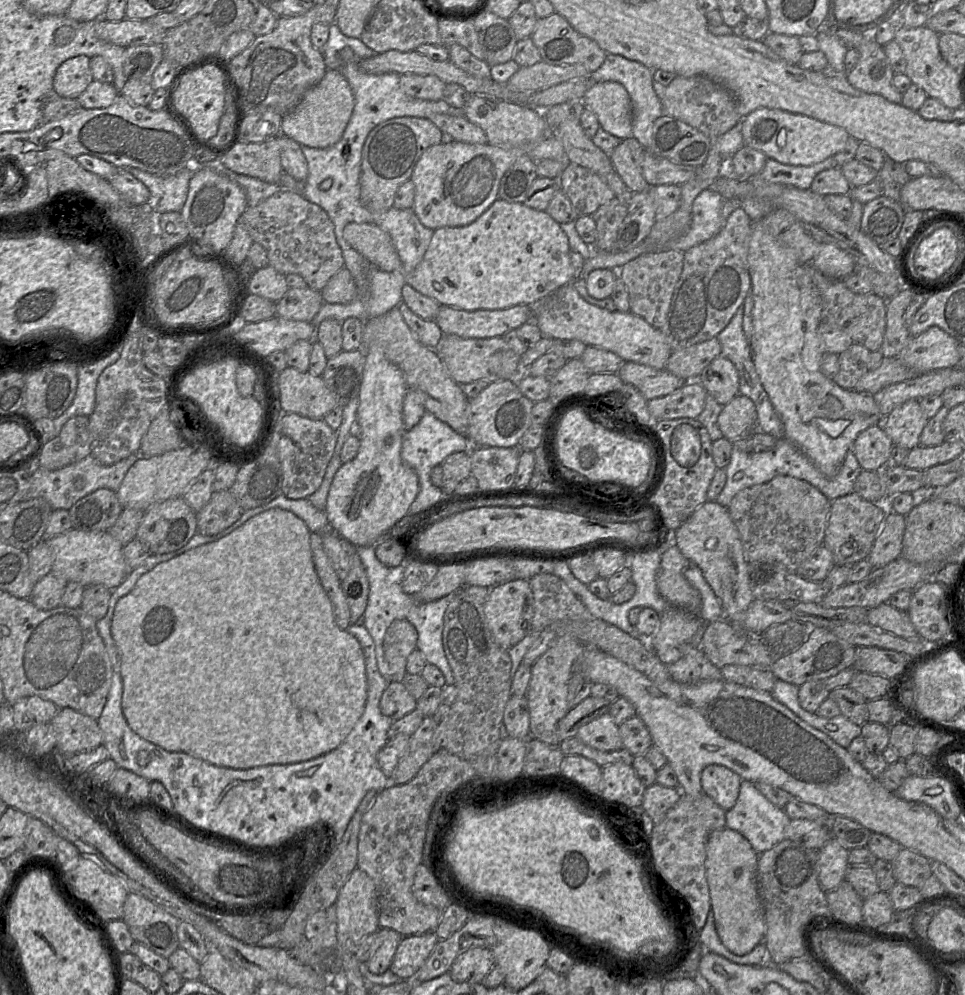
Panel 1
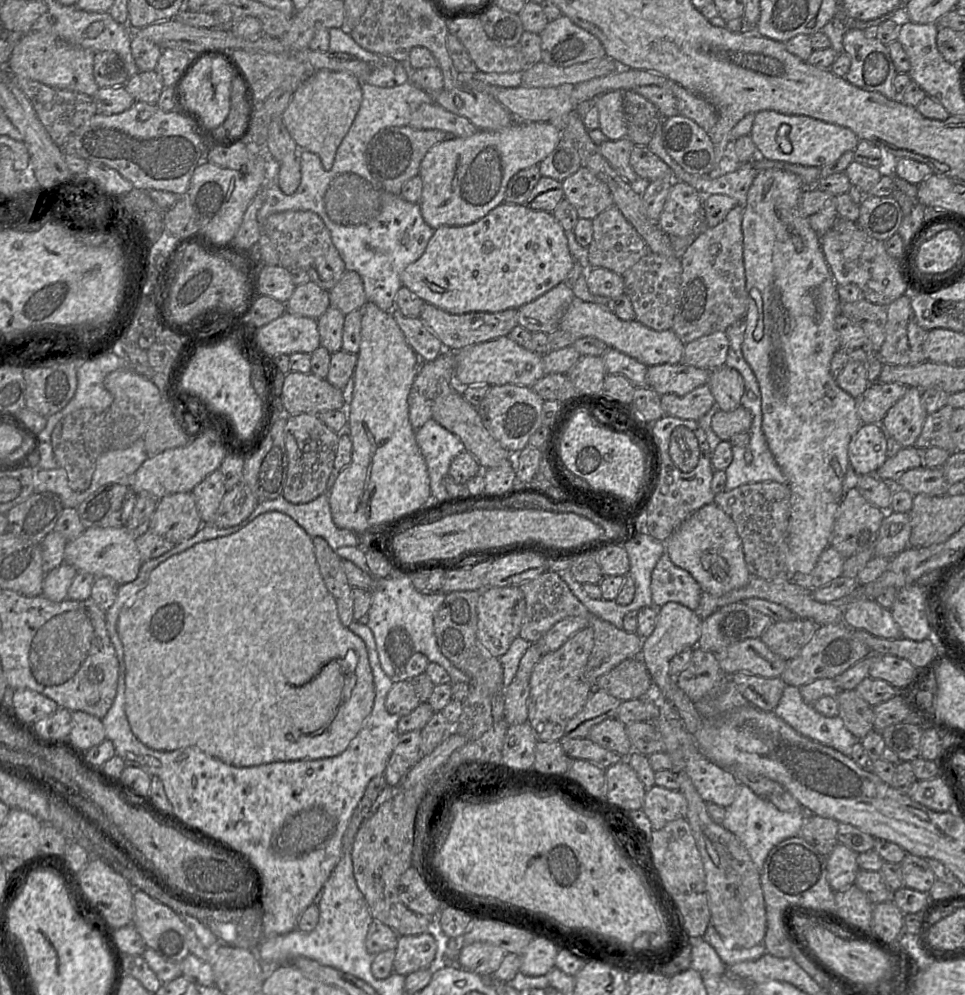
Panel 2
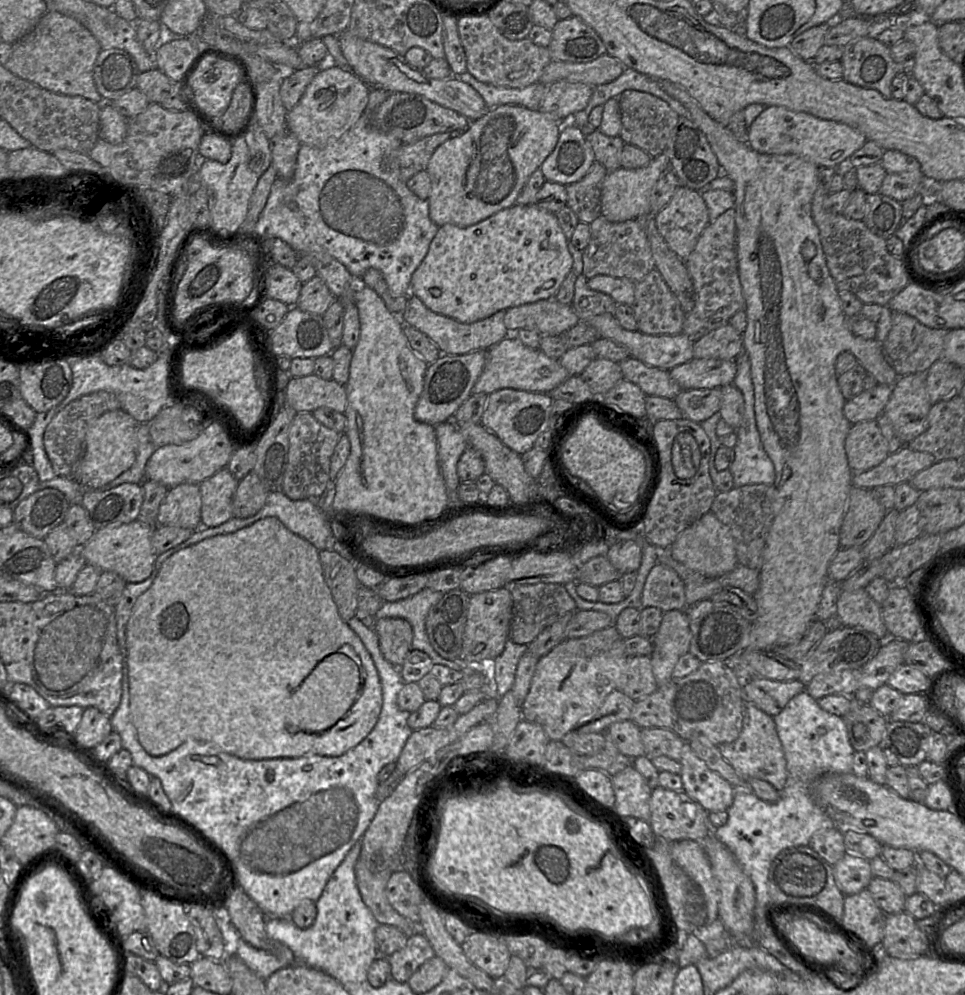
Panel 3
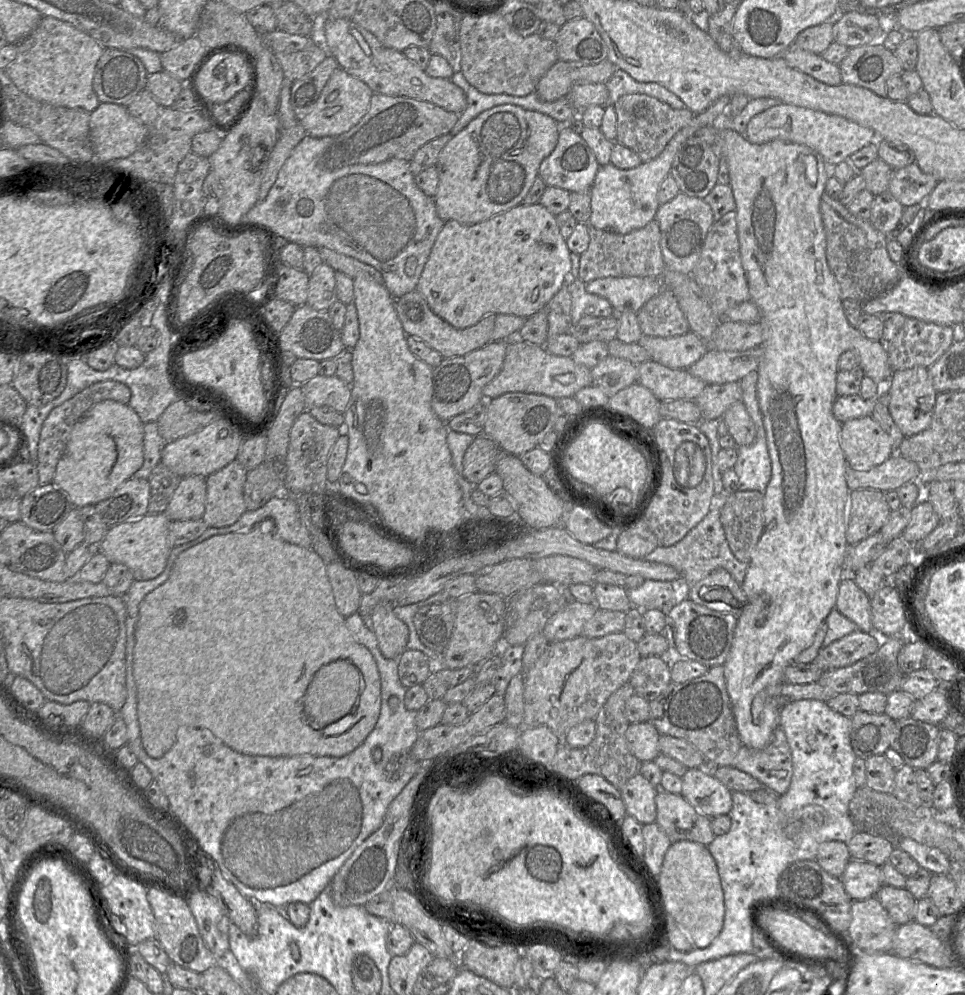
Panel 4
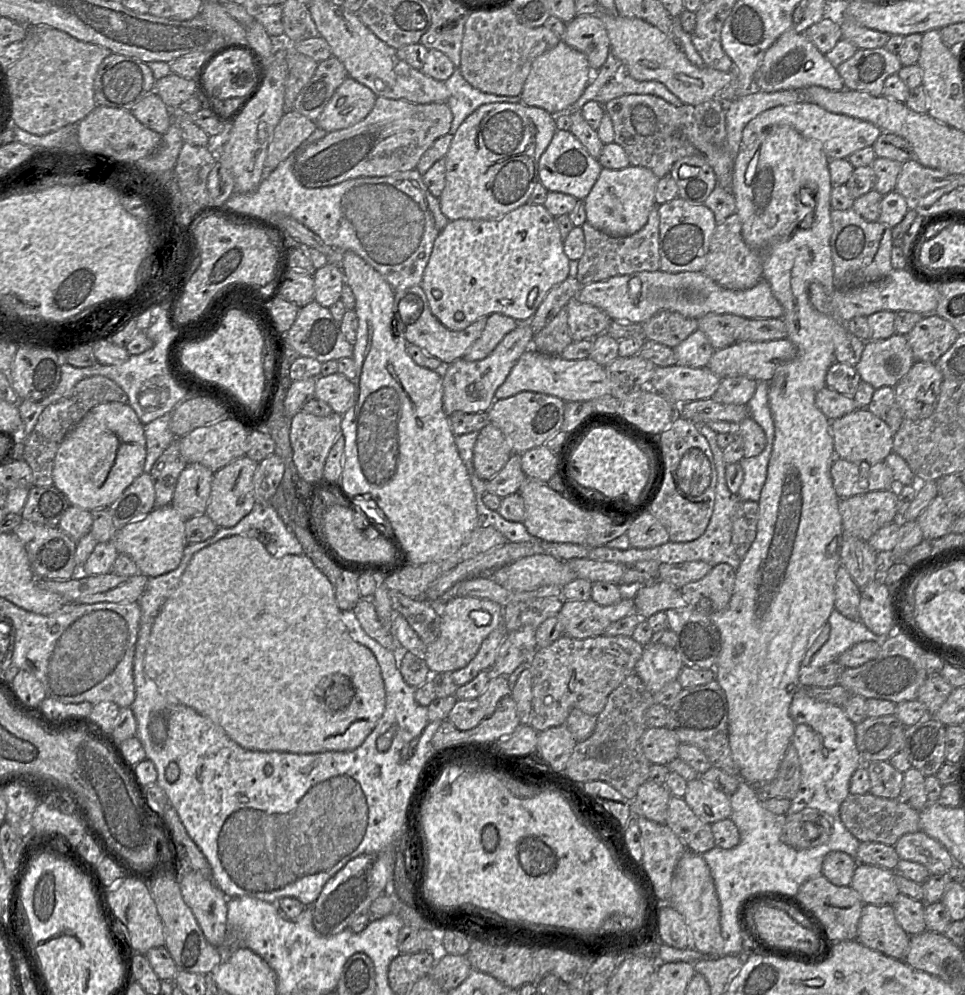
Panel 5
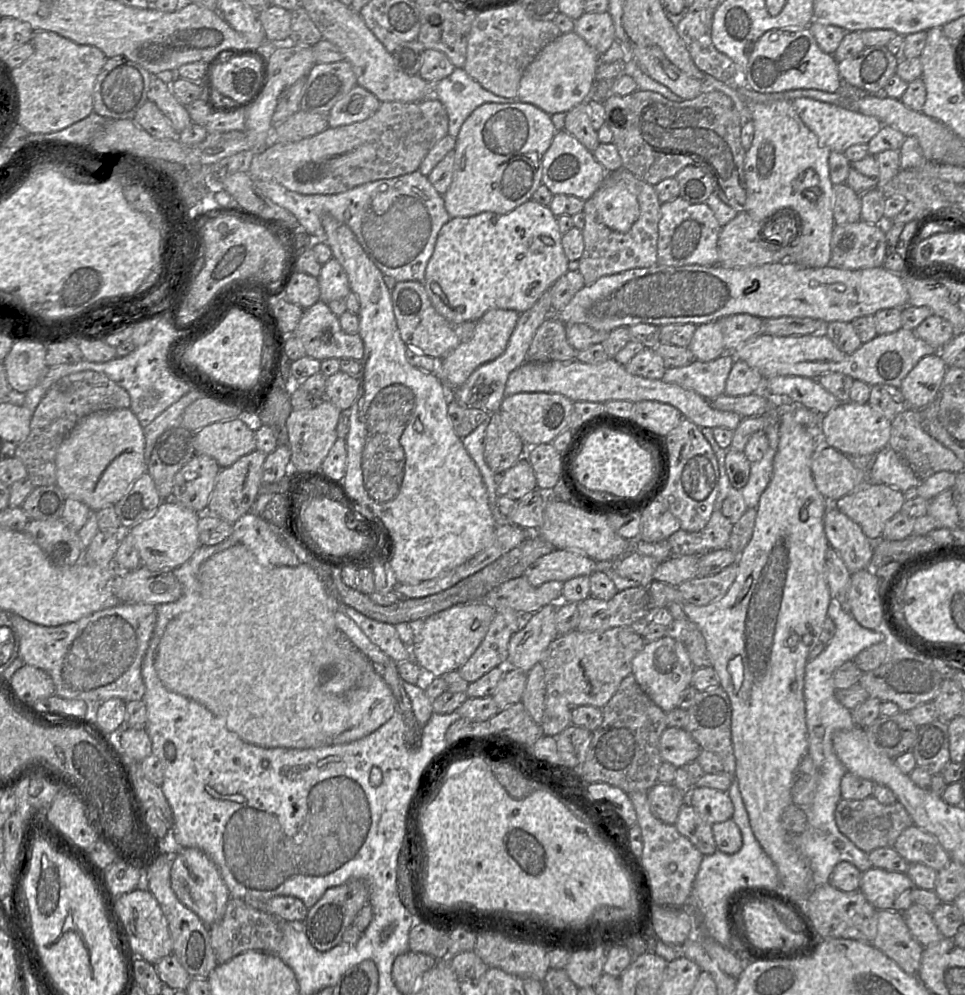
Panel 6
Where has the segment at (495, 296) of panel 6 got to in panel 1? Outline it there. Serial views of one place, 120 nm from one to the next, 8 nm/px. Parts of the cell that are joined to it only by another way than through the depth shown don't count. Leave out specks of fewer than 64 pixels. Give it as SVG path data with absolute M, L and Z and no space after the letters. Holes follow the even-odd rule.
M499 198L468 225L434 230L422 261L407 276L407 284L418 292L440 305L462 310L496 310L515 305L540 304L541 299L572 281L569 241L560 225L545 211ZM351 222L344 227L343 237L371 266L385 272L401 268L402 262L390 235L379 226Z

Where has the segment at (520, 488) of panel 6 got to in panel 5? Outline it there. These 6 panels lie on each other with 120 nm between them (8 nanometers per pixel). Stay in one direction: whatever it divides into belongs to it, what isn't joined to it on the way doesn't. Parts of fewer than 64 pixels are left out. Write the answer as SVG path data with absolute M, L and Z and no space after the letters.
M513 453L505 466L490 480L486 481L486 491L500 498L519 491L527 478L522 470L521 455Z

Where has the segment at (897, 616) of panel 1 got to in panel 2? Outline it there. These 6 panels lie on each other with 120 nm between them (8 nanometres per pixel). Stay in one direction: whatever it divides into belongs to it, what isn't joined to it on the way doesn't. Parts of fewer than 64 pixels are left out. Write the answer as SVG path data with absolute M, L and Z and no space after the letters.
M873 599L850 600L843 606L843 623L851 629L867 631L877 637L898 639L902 637L891 611Z

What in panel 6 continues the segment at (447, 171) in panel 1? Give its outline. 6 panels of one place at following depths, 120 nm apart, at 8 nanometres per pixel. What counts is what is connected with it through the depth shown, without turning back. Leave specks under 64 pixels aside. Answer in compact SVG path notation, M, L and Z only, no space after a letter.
M484 103L465 120L456 138L452 183L443 195L451 218L471 217L482 212L507 214L524 202L542 184L542 160L556 129L551 115L530 103Z

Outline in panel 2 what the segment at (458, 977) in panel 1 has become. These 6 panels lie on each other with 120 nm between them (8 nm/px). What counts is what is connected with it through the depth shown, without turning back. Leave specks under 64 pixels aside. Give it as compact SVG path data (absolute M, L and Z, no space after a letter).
M474 942L461 949L456 964L481 976L492 976L505 954L501 947L492 943Z

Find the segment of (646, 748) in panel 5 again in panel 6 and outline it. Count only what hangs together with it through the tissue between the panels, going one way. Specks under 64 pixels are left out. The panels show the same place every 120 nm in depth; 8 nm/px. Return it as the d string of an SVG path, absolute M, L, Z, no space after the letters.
M667 727L660 737L659 750L663 762L682 768L696 761L701 747L684 728Z

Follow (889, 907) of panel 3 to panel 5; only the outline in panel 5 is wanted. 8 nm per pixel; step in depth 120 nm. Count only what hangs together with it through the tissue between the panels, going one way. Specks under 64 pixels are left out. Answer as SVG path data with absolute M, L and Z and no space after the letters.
M899 893L891 906L897 922L909 936L917 935L927 930L924 920L924 902Z

